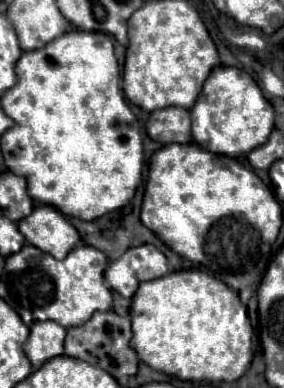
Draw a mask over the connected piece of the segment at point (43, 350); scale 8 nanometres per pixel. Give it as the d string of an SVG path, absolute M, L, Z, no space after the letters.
M34 322L30 336L24 342L24 354L32 362L32 370L38 370L46 360L64 354L66 328L58 322Z

